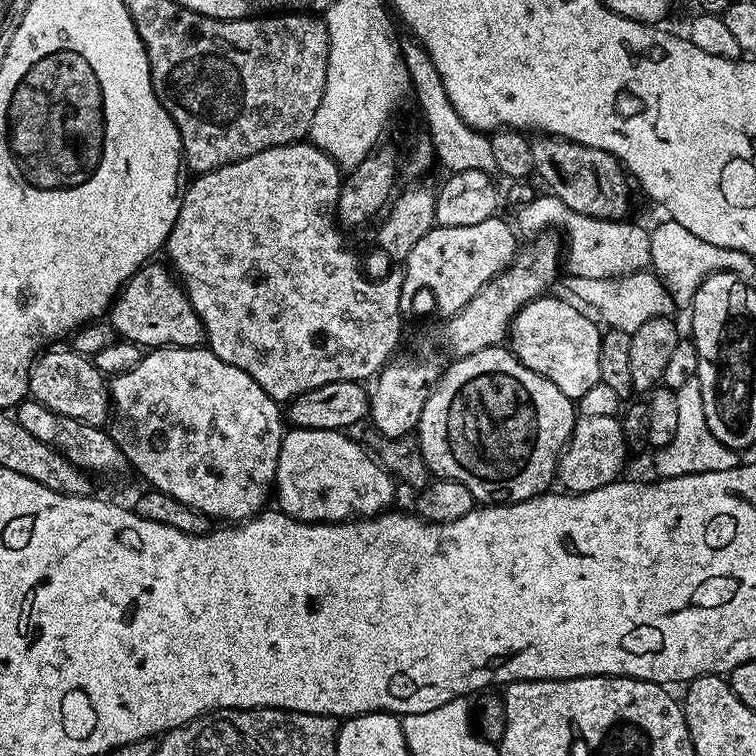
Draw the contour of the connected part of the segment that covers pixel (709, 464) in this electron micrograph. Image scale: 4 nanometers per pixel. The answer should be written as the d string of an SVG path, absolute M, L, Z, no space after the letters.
M697 380L686 382L686 386L675 389L678 398L678 426L674 429L674 438L670 438L670 442L665 448L659 449L655 453L656 456L652 460L652 464L656 467L655 475L660 478L678 478L686 474L714 474L716 470L734 470L742 463L742 456L735 448L727 448L722 446L722 442L718 442L718 438L714 438L714 434L710 434L710 426L706 426L706 410L702 410L702 386Z

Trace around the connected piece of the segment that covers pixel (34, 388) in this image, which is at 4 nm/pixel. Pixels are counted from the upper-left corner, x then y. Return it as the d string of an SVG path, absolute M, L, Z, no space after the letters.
M56 350L41 351L33 362L28 375L28 396L54 410L54 414L66 414L66 418L78 418L78 422L86 422L86 426L104 428L110 420L110 384L104 373L96 369L87 356L71 350L52 351Z

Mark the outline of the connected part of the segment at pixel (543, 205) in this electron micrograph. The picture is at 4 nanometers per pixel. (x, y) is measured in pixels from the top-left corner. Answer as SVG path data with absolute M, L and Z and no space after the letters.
M537 195L515 209L514 224L524 238L535 238L542 232L558 230L566 249L562 256L562 268L567 275L614 280L617 276L645 271L651 265L650 232L647 227L644 229L640 224L628 224L627 219L595 220L570 210L570 206L566 206L557 196L543 195Z

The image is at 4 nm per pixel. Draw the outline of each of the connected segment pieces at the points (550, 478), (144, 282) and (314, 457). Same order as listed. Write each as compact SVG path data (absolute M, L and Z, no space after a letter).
M507 347L483 348L482 350L478 350L478 354L462 356L453 359L451 362L453 364L449 368L447 365L441 371L440 380L436 383L436 387L433 388L430 398L422 410L420 425L416 427L415 431L415 435L420 442L422 454L428 463L429 473L433 477L442 480L460 482L462 486L466 486L466 490L470 492L476 500L477 505L480 506L517 504L523 500L544 495L545 492L553 487L556 480L556 464L560 460L560 452L568 444L568 439L578 419L577 405L570 398L566 398L566 394L562 394L562 390L558 390L558 386L554 386L554 382L542 378L542 374L534 374L534 370L526 367Z
M145 263L120 290L112 302L110 323L117 337L139 344L141 349L199 348L205 343L204 324L198 318L194 306L188 301L184 285L163 263Z
M289 427L284 433L280 443L280 453L278 454L278 470L276 471L276 482L274 485L274 500L277 500L279 511L285 512L290 518L303 520L305 524L343 524L346 520L357 518L367 518L378 516L382 512L389 511L393 507L392 499L396 496L397 481L393 480L391 474L376 463L371 451L364 448L356 440L351 440L351 435L343 431L335 432L334 430L314 430L313 428L293 428Z

